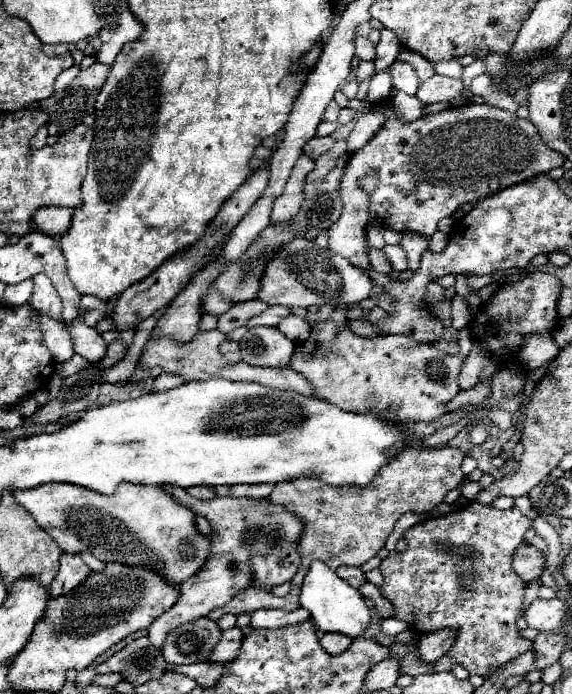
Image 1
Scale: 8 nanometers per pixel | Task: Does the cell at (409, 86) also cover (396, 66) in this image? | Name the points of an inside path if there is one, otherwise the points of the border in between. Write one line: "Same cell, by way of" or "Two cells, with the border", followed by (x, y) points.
Same cell, by way of (406, 74)

